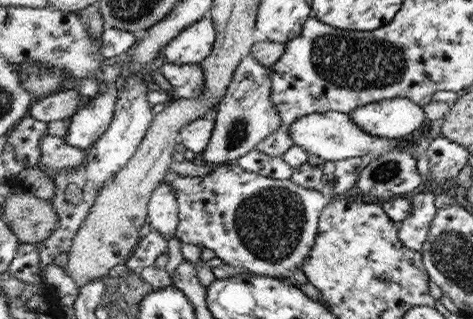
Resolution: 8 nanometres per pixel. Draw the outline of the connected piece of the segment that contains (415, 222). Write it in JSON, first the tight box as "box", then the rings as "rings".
{"box":[399,193,436,251],"rings":[[[432,193],[412,195],[409,200],[412,210],[399,227],[400,241],[416,251],[421,251],[422,244],[427,241],[430,225],[436,216],[434,201],[435,196]]]}

